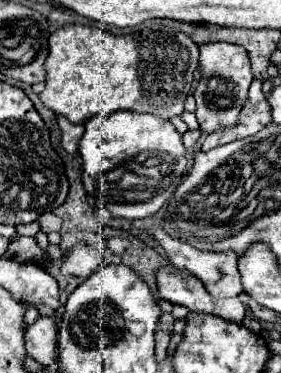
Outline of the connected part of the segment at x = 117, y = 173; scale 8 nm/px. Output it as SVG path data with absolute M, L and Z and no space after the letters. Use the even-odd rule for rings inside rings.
M116 111L110 115L94 115L84 123L86 131L82 135L82 141L78 143L78 155L82 157L82 183L86 193L90 193L96 201L96 207L102 207L110 211L114 217L124 219L142 219L154 215L176 191L176 187L182 183L184 169L186 169L186 149L182 145L180 133L174 129L170 121L164 121L154 115L140 115L134 111ZM134 175L140 177L140 185L144 189L132 189L134 187Z

